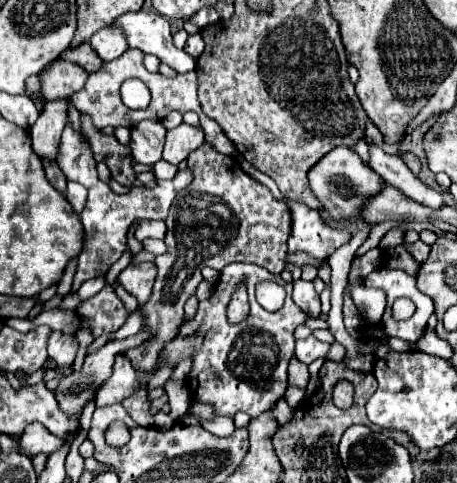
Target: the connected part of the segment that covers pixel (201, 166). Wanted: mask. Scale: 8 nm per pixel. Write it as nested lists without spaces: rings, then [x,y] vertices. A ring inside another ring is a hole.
[[[207,143],[189,155],[189,169],[193,171],[195,179],[187,189],[179,191],[179,195],[175,197],[175,203],[171,205],[171,217],[167,217],[167,221],[165,221],[167,223],[165,243],[169,249],[165,255],[159,255],[155,259],[159,273],[157,273],[155,285],[153,285],[153,295],[151,295],[149,303],[145,307],[141,307],[141,311],[147,315],[143,329],[151,331],[153,339],[151,339],[151,343],[145,343],[143,347],[127,351],[131,365],[135,363],[135,367],[141,373],[143,371],[145,373],[155,371],[159,353],[165,349],[165,345],[169,341],[175,339],[175,335],[183,323],[183,305],[195,293],[197,285],[201,283],[201,279],[203,279],[201,269],[203,267],[211,267],[211,269],[221,271],[229,263],[241,261],[241,263],[261,265],[275,275],[279,275],[285,269],[287,239],[291,235],[291,209],[289,209],[289,205],[281,199],[275,199],[265,185],[247,177],[241,171],[241,167],[237,167],[233,157],[219,155],[217,151],[211,151],[211,147],[207,147]]]

